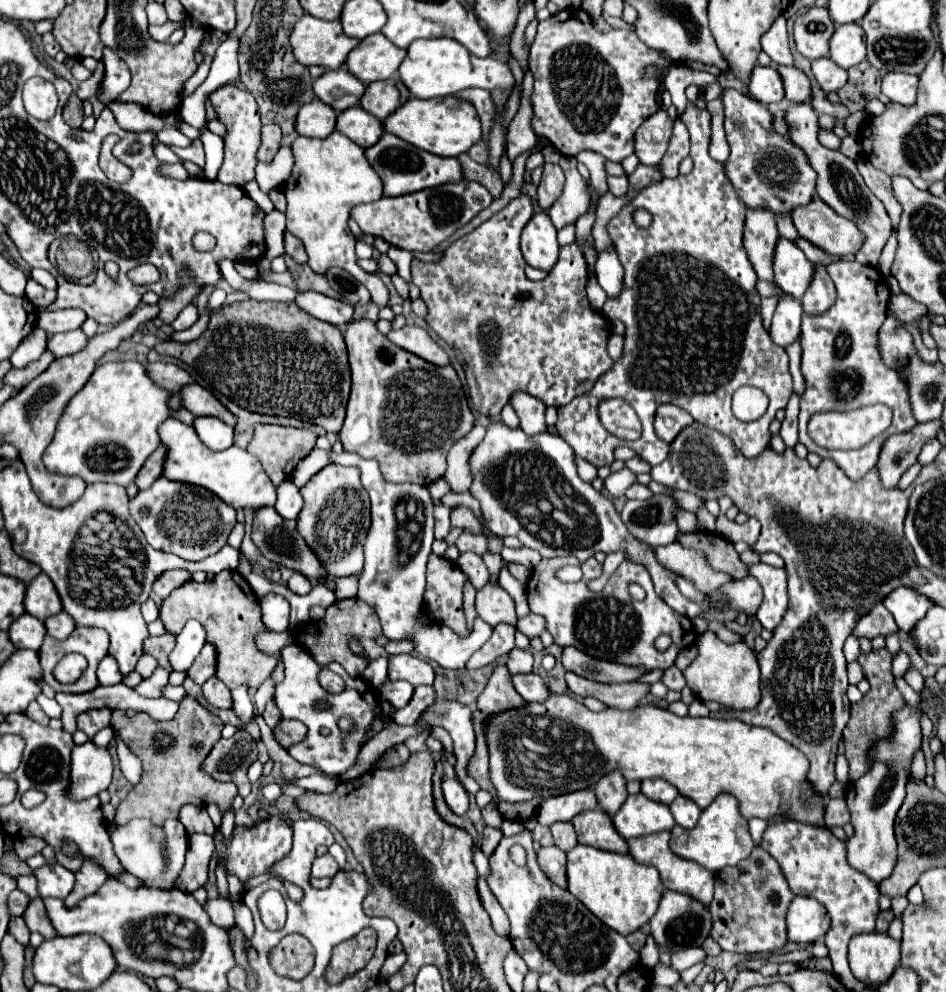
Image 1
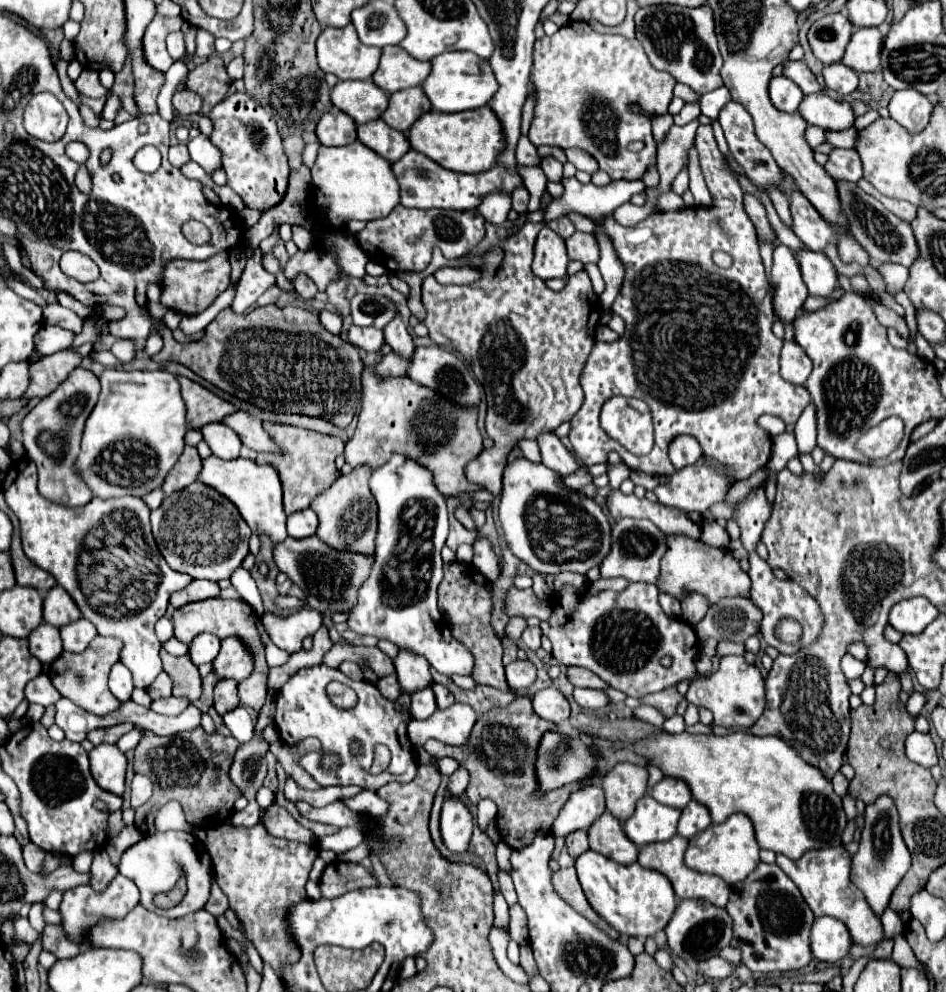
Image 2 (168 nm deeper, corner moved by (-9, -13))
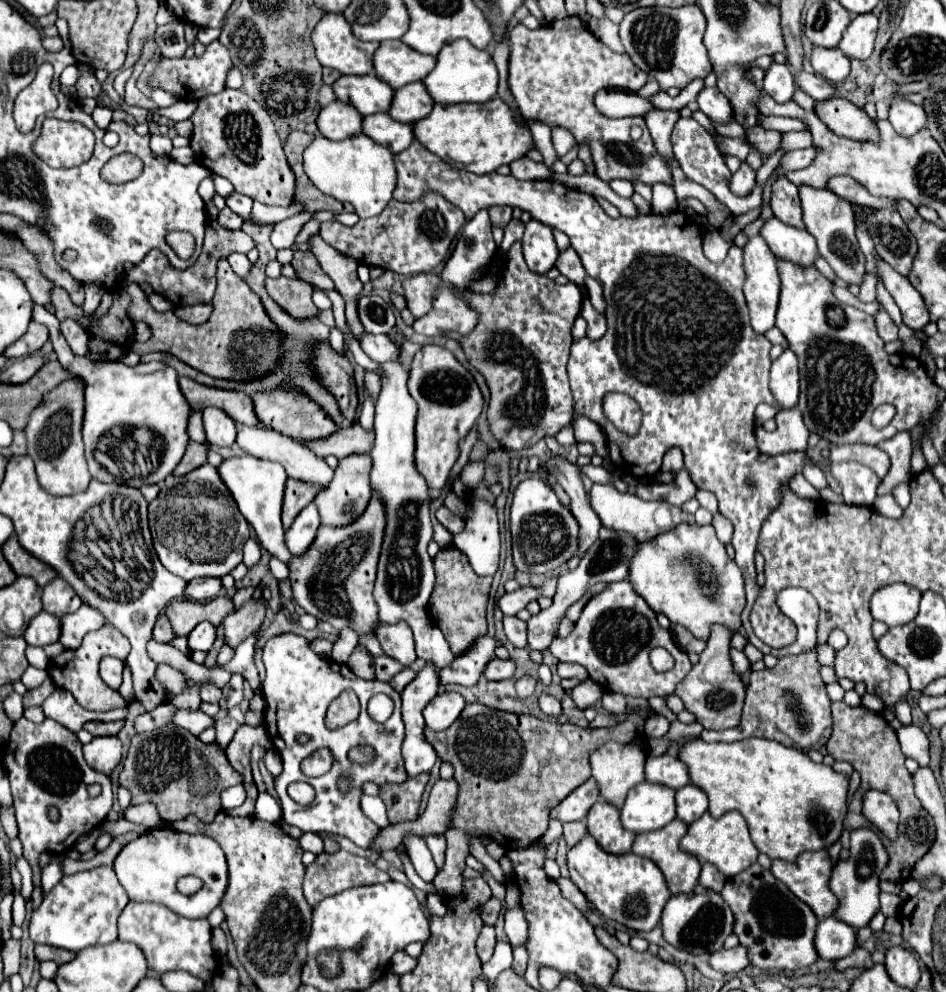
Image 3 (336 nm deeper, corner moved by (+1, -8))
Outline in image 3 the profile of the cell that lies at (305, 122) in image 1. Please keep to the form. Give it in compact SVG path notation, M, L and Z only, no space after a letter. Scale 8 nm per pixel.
M340 100L324 106L316 118L318 130L328 140L344 140L362 132L362 114L352 106Z

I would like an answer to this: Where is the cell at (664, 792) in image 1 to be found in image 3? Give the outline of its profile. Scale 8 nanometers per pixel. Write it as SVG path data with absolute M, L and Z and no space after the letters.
M662 754L662 756L650 756L646 760L646 780L678 790L690 782L690 774L688 766L680 762L680 758Z

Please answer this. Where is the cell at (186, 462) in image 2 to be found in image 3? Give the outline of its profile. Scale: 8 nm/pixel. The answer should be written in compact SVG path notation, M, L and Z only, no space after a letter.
M190 442L188 448L186 448L186 454L184 458L180 460L180 464L176 466L176 476L182 476L182 474L188 474L192 472L194 468L206 464L206 456L208 456L208 446L206 444L196 444L196 442Z

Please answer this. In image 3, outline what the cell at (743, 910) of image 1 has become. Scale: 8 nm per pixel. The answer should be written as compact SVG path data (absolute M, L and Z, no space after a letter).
M752 864L744 872L728 878L720 894L736 916L734 934L740 938L740 944L752 952L752 966L764 970L796 970L818 960L818 952L814 948L818 924L816 914L780 880L776 880L770 870L764 870L760 864Z

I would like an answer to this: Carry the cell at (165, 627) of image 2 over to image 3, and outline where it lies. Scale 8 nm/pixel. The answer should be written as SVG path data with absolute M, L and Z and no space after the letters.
M162 612L160 620L156 622L156 628L154 628L154 640L158 640L158 642L172 642L174 638L176 638L176 634L174 634L174 630L170 626L170 620Z

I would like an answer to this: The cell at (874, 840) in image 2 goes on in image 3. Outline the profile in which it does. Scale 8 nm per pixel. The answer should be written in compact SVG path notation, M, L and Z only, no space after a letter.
M858 828L852 832L852 846L850 846L850 858L846 862L838 862L830 876L830 890L838 898L838 908L834 912L836 920L842 920L854 928L868 926L870 918L880 910L878 902L878 876L886 864L886 852L882 846L882 840L876 832L868 828Z

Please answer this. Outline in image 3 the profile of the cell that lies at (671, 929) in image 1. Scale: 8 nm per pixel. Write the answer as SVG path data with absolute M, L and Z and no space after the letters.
M698 884L692 894L676 894L666 902L660 926L664 930L664 938L672 946L690 954L712 954L720 950L724 946L724 940L732 934L734 914L718 892L712 892Z

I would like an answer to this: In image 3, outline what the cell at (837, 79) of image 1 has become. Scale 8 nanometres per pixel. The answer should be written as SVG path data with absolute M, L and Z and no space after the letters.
M812 48L810 58L816 74L824 76L828 82L842 82L850 74L850 60L840 48Z

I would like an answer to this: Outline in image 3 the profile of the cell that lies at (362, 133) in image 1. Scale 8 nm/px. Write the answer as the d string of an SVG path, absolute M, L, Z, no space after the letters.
M386 112L366 116L362 126L366 136L370 136L380 144L386 144L386 148L390 148L394 154L406 150L414 140L414 126L398 122L390 118Z

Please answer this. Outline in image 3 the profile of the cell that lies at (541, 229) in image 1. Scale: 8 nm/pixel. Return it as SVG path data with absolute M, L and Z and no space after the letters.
M530 220L526 224L524 236L522 236L522 250L524 250L528 268L538 274L546 274L554 266L560 254L552 236L552 228L536 220Z

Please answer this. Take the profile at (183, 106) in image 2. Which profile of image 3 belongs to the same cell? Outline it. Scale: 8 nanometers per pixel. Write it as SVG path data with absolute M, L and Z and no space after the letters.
M154 90L154 92L152 92L152 100L156 102L156 106L158 106L158 108L168 108L168 106L172 106L178 98L176 98L174 94L170 94L170 92Z

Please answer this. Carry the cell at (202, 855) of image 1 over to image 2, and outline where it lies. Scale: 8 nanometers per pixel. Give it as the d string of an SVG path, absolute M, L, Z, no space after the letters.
M212 879L212 889L210 889L210 899L208 899L208 903L204 905L204 909L208 911L208 913L212 913L214 917L218 917L218 915L222 915L226 909L228 909L228 901L226 901L226 895L222 893L222 889L216 885L216 881Z

